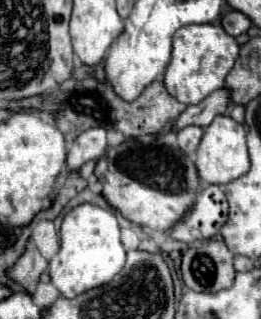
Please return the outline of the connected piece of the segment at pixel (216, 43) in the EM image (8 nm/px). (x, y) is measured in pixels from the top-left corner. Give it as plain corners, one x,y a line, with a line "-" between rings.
219,23
207,25
187,25
175,33
171,61
165,69
165,89
177,101
185,105
197,105
215,89
223,87
225,75
231,71
239,53
239,45
231,35
223,31

